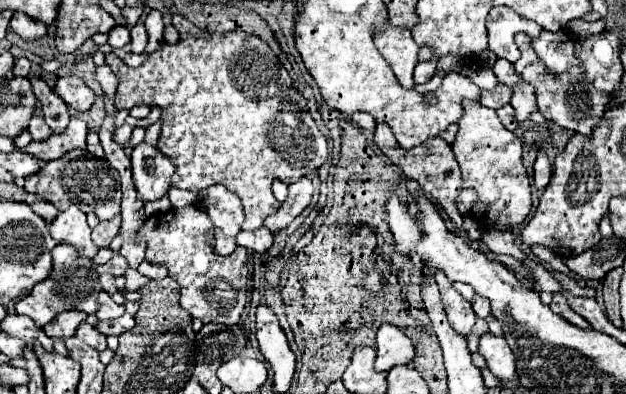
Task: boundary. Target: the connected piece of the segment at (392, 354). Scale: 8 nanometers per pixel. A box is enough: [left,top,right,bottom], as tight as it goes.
[377,323,413,371]

